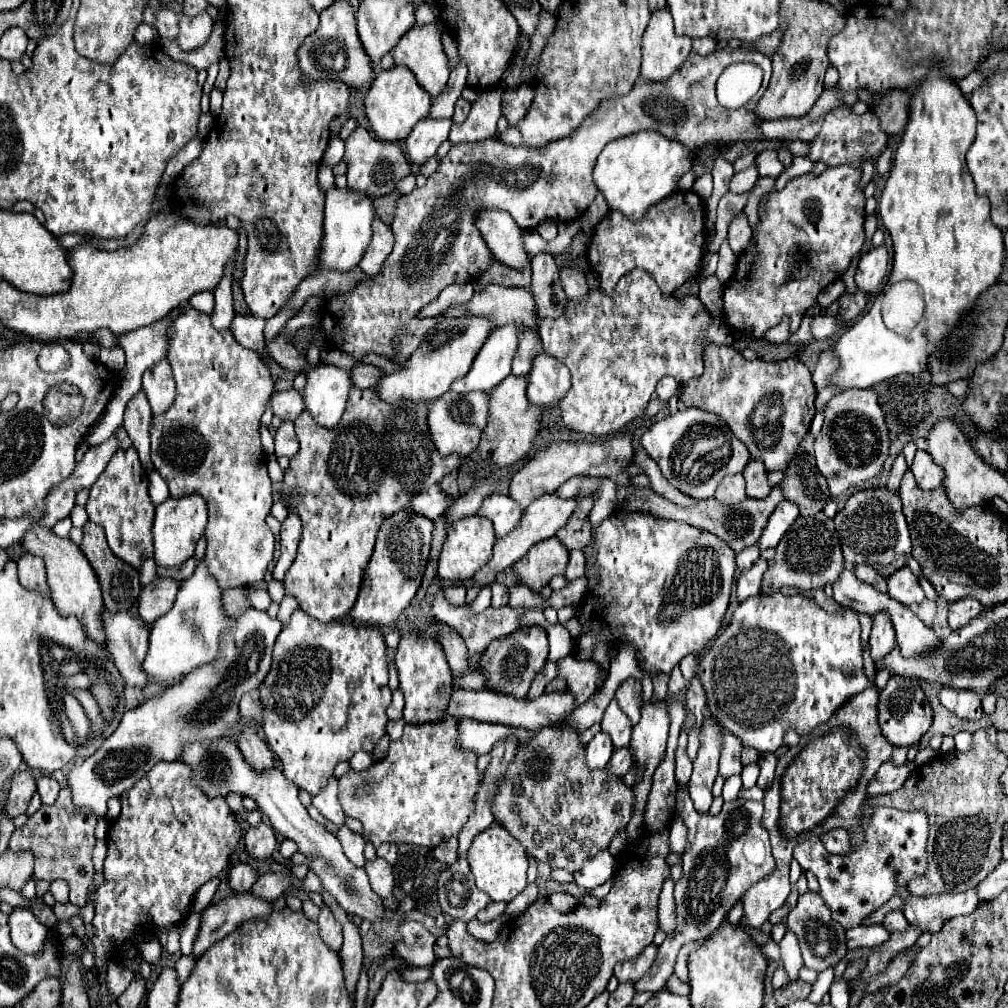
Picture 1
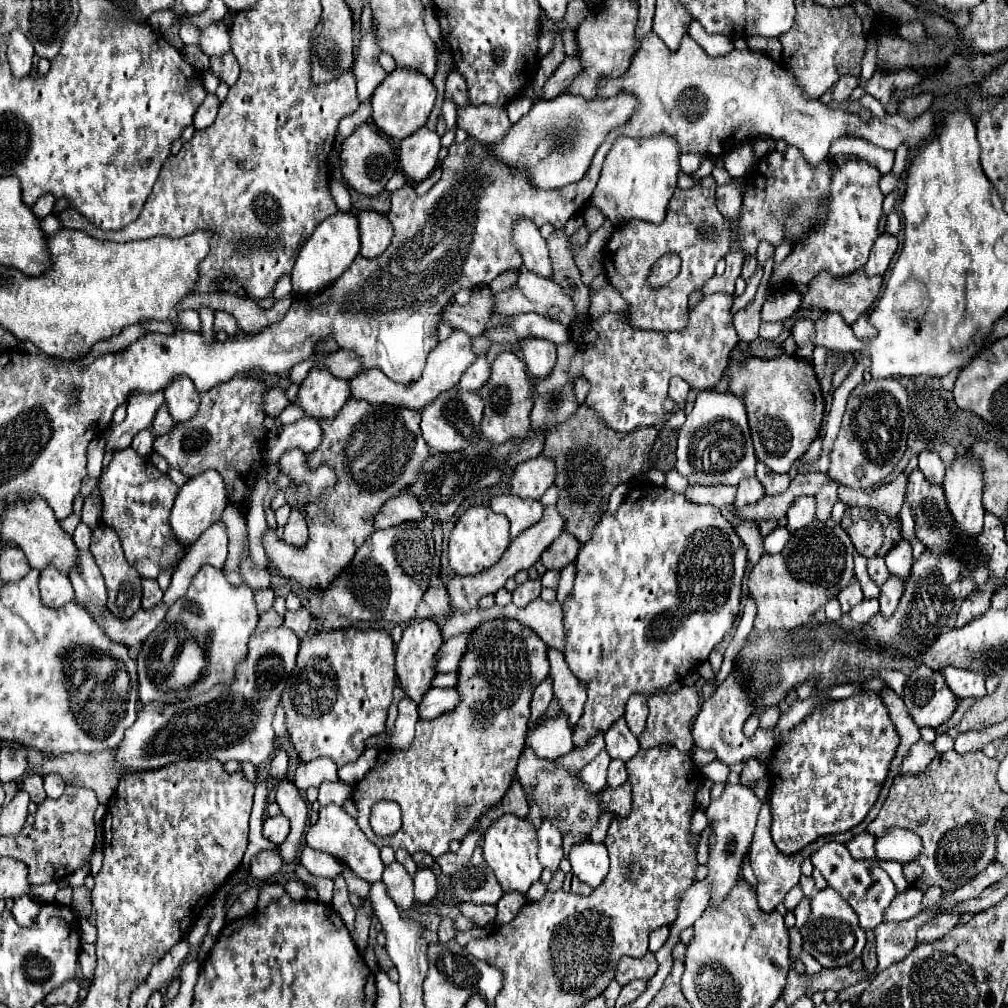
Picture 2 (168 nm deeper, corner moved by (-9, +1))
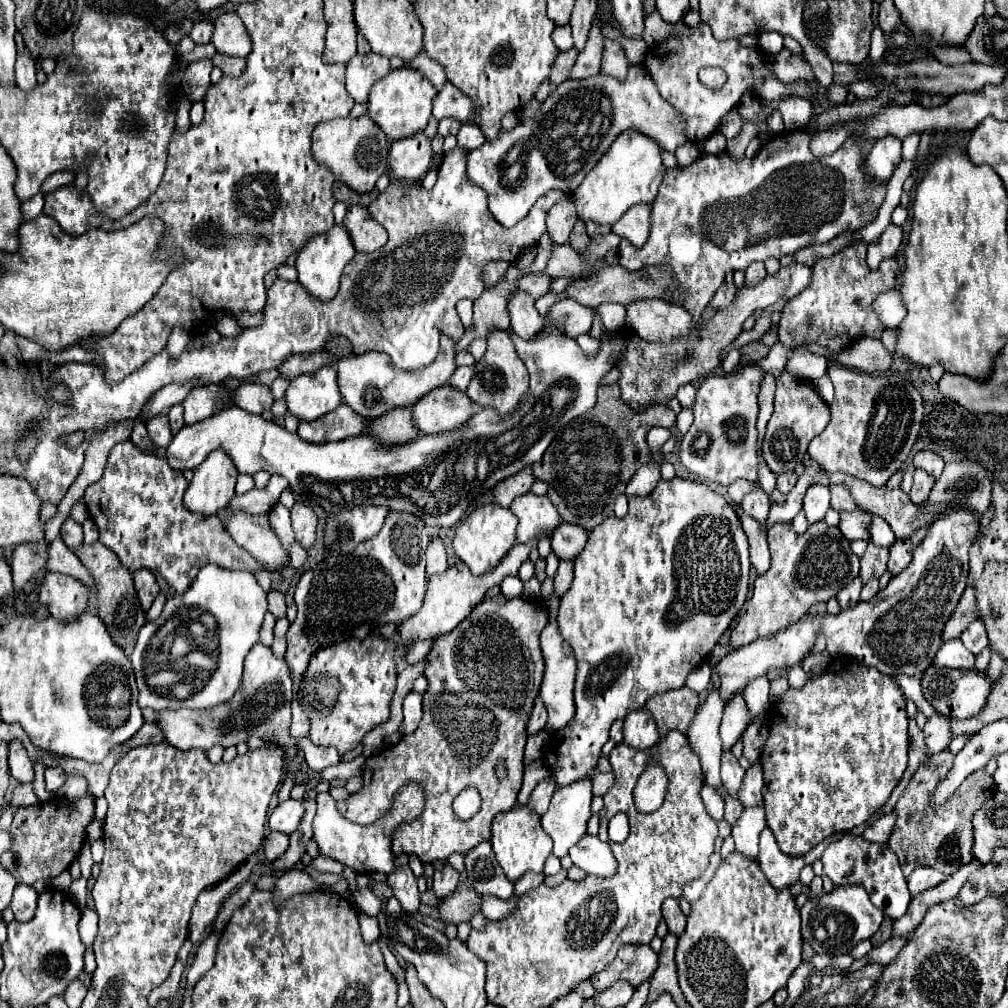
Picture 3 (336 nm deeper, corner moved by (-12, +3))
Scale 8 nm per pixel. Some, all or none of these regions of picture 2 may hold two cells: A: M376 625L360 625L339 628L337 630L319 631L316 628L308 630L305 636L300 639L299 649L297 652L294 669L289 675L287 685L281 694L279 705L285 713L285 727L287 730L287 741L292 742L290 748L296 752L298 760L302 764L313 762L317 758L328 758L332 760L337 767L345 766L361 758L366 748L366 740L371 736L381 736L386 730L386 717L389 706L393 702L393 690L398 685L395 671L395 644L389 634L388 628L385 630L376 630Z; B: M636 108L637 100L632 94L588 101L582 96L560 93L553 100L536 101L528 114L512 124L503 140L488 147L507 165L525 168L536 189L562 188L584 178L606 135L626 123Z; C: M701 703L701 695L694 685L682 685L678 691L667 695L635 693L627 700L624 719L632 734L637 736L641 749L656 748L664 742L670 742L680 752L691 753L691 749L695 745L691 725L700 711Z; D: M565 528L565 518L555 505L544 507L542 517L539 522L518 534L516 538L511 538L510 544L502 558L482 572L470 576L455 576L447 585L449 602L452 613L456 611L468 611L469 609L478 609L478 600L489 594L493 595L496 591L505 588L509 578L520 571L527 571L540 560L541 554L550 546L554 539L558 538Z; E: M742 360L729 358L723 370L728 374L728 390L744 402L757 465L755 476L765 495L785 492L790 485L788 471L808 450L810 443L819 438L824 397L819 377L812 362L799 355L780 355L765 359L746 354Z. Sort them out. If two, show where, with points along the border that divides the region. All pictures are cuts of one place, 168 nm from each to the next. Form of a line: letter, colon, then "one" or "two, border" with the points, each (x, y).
A: one
B: one
C: two, border (649, 695), (647, 699), (648, 715), (644, 728), (637, 736)
D: one
E: two, border (757, 461), (761, 461), (777, 473), (786, 473)

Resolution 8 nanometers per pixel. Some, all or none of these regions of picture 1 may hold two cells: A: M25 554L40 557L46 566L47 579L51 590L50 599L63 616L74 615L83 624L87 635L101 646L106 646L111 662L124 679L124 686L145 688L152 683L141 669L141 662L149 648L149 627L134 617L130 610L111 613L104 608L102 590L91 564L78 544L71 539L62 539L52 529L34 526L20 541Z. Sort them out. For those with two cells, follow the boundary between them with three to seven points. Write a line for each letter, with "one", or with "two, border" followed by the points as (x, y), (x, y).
A: two, border (104, 608), (99, 615), (103, 624), (106, 645)

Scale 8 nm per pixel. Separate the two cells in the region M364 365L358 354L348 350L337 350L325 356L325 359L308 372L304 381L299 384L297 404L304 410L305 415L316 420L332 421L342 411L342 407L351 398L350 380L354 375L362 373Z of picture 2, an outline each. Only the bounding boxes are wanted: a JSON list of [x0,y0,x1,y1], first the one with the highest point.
[[319,350,365,380],[297,365,351,421]]

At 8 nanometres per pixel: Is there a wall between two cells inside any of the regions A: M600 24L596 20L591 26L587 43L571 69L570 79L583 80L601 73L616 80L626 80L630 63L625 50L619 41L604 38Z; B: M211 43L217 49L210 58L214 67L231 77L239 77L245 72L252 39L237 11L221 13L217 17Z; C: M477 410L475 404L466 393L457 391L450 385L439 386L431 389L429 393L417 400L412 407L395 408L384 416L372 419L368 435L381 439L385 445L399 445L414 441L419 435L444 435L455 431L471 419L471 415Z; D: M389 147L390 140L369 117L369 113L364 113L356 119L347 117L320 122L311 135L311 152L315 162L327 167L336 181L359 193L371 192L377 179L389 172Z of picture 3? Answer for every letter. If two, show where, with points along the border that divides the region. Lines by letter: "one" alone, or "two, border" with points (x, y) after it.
A: two, border (604, 38), (602, 55), (600, 72)
B: two, border (216, 53), (231, 55), (245, 57)
C: two, border (411, 407), (412, 423), (420, 434)
D: one

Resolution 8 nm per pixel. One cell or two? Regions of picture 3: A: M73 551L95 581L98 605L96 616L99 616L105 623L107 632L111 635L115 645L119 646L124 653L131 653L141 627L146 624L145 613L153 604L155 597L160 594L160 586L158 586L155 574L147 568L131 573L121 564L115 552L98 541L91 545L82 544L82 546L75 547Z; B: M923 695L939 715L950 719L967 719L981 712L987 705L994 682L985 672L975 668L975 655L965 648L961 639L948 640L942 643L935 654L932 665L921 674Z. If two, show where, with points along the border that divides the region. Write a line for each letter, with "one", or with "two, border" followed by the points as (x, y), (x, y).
A: two, border (132, 573), (136, 597), (140, 607), (145, 611)
B: two, border (931, 665), (960, 668), (974, 667)

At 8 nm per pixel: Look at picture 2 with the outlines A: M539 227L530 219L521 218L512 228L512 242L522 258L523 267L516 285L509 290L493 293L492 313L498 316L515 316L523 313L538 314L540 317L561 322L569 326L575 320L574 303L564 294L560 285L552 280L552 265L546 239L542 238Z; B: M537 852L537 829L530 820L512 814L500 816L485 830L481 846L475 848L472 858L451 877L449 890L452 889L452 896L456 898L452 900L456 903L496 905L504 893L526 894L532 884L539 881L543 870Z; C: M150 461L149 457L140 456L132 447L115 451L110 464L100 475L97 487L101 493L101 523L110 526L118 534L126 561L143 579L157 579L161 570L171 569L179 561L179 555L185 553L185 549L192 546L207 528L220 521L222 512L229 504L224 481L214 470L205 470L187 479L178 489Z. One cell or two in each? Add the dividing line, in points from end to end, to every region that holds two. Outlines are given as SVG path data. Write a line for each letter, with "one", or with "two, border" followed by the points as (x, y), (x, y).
A: two, border (523, 267), (544, 277), (551, 277)
B: two, border (481, 846), (483, 859), (504, 892)
C: two, border (179, 489), (175, 495), (168, 522), (173, 537), (184, 549)

